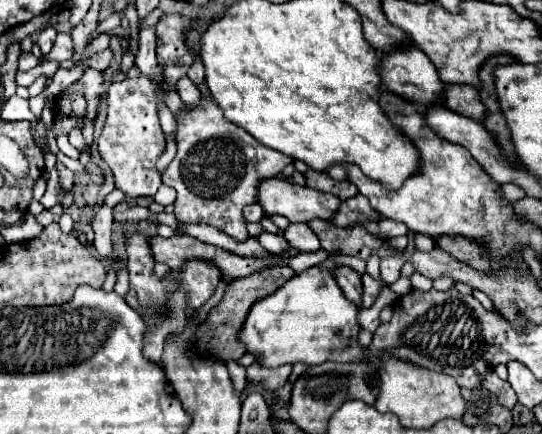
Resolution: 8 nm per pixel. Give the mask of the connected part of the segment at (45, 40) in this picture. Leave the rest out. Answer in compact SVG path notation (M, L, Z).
M45 27L45 29L41 31L37 43L39 43L43 55L47 55L47 53L51 51L51 47L53 47L53 43L55 43L55 37L57 37L57 31L55 31L53 27Z

